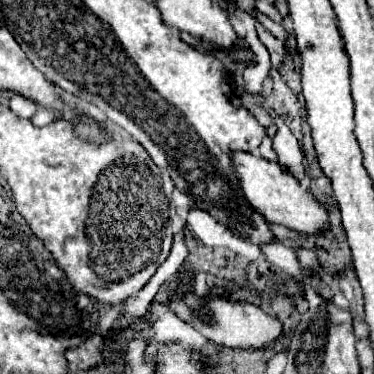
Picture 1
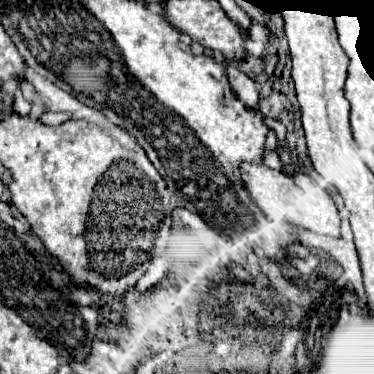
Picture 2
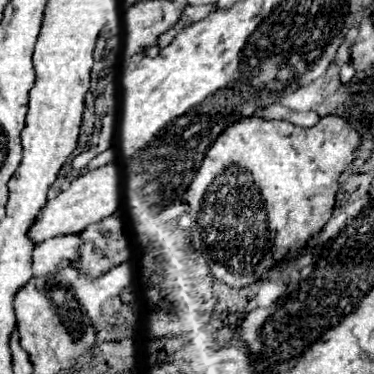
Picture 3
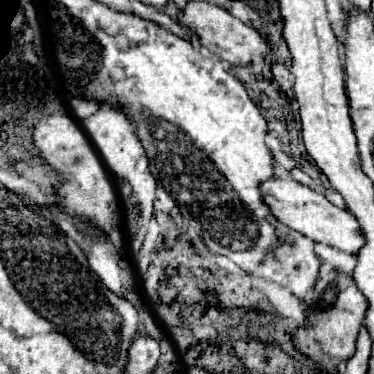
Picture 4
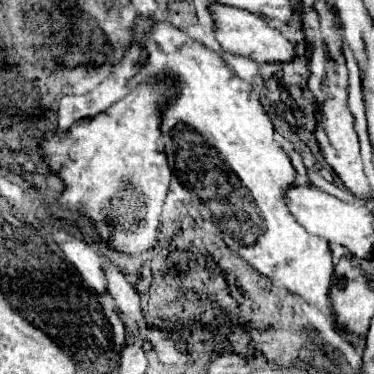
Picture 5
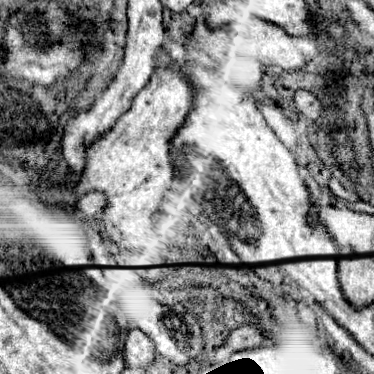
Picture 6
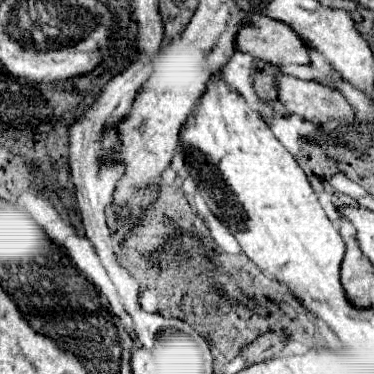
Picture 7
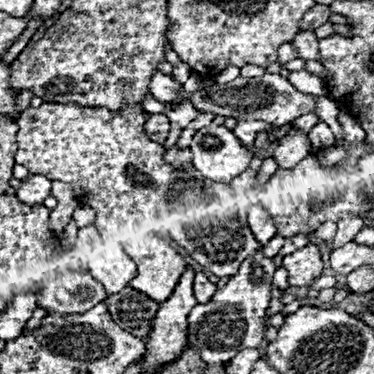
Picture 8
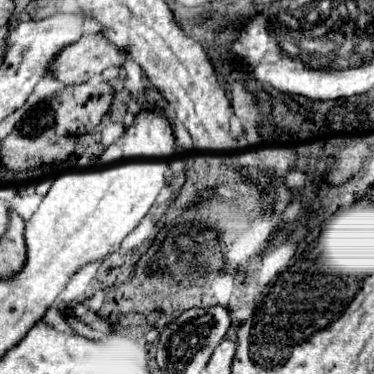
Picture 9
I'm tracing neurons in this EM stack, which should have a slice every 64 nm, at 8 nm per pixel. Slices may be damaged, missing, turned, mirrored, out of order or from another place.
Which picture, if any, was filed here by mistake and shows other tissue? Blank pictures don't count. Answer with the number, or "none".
8

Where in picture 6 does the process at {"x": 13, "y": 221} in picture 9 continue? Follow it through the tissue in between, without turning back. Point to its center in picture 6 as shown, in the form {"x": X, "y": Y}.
{"x": 360, "y": 278}

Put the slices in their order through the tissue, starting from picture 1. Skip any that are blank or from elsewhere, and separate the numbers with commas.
1, 2, 3, 4, 5, 6, 7, 9

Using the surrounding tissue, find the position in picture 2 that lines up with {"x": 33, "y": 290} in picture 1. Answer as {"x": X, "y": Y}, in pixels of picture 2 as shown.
{"x": 29, "y": 293}

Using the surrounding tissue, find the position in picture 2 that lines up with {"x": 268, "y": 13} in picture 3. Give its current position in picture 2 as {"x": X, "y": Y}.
{"x": 92, "y": 10}

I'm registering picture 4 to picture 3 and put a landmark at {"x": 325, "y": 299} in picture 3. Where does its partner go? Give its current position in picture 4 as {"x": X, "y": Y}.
{"x": 53, "y": 288}

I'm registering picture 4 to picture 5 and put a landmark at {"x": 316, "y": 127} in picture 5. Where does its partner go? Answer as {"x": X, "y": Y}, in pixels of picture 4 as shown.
{"x": 309, "y": 130}

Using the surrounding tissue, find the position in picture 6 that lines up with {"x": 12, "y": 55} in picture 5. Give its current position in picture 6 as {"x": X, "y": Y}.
{"x": 11, "y": 67}

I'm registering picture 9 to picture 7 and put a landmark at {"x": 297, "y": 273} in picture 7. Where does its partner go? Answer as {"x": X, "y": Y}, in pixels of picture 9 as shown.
{"x": 75, "y": 261}

